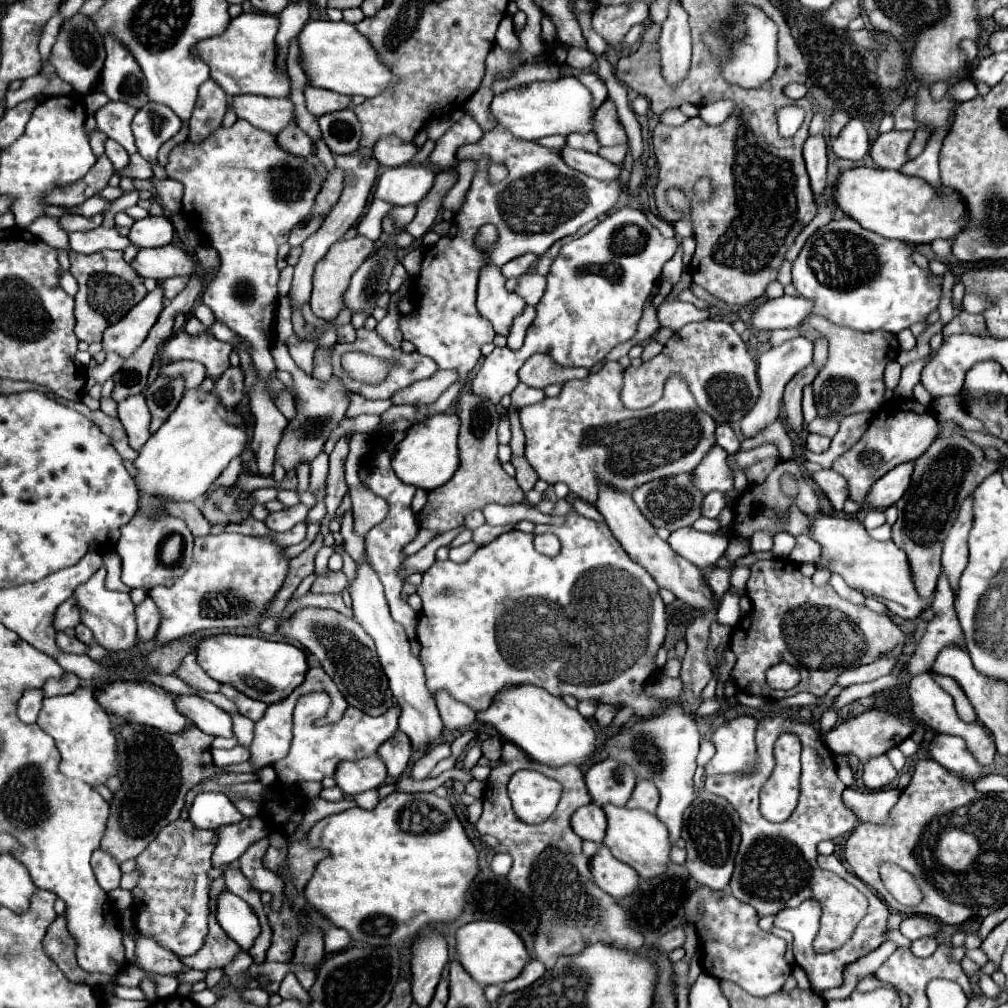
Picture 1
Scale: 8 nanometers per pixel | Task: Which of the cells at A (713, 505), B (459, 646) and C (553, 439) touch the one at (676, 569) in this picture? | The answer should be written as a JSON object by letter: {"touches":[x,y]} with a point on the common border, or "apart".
{"A":"apart","B":{"touches":[629,555]},"C":{"touches":[610,485]}}

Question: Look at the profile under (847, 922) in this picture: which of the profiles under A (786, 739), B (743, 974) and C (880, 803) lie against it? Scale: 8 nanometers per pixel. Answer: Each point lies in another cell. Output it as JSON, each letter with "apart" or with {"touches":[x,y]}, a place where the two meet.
{"A":{"touches":[771,773]},"B":{"touches":[744,902]},"C":{"touches":[849,807]}}

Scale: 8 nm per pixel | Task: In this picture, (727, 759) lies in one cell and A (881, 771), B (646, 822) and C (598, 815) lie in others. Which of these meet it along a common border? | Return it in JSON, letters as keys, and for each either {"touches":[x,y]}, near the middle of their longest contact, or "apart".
{"A":"apart","B":"apart","C":"apart"}

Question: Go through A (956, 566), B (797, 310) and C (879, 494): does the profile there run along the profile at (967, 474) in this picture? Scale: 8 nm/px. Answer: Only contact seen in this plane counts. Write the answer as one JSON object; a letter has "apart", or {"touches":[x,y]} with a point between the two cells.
{"A":{"touches":[950,528]},"B":"apart","C":{"touches":[909,483]}}

